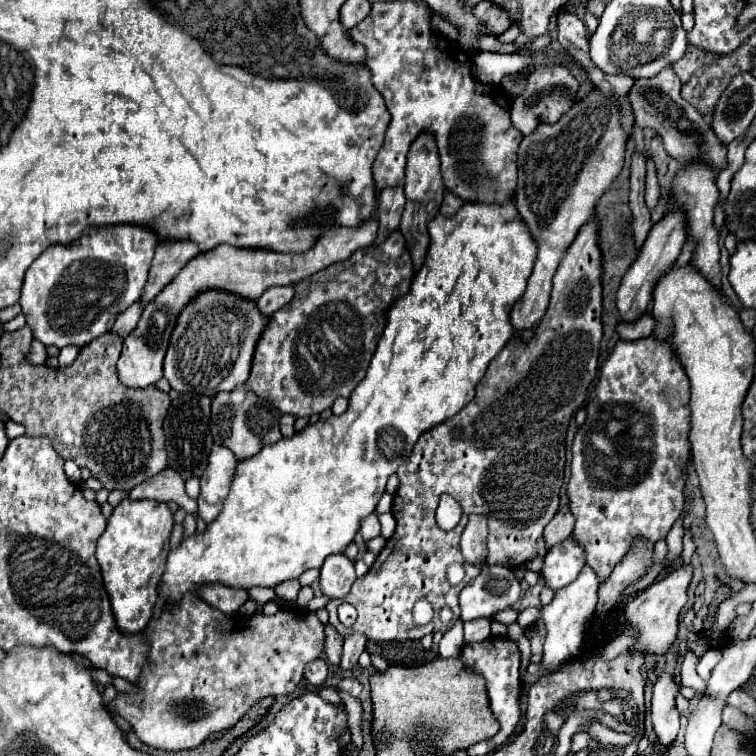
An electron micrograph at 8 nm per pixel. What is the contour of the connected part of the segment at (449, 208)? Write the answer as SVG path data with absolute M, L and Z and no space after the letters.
M446 190L446 192L444 192L444 202L442 202L442 206L440 206L440 214L454 216L460 206L462 206L462 200L456 198L456 194L452 194L452 192Z

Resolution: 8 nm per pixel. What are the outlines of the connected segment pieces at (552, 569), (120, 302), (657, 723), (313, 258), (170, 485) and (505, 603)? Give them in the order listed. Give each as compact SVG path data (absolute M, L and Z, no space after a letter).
M566 538L560 546L552 546L544 560L544 582L552 590L560 590L574 582L584 566L584 550L576 546L576 538Z
M114 224L84 228L82 236L74 244L54 244L46 252L42 252L40 258L36 258L26 270L20 296L22 314L26 316L26 324L32 328L34 338L44 346L52 344L64 348L68 344L74 344L82 348L100 334L106 334L112 328L116 316L140 298L158 242L158 234L150 228L138 224Z
M662 670L658 674L658 680L654 684L652 694L652 724L662 740L662 744L672 744L676 740L678 728L680 728L680 714L676 710L676 694L680 692L678 678Z
M330 208L314 214L314 220L318 224L320 236L316 238L314 246L302 254L282 254L268 248L234 248L230 244L220 244L214 250L192 258L182 268L182 272L156 296L156 300L144 306L138 326L124 338L122 354L116 364L120 382L128 388L146 388L162 378L162 360L164 360L176 318L180 318L180 310L188 306L198 294L208 292L208 290L218 290L218 292L236 294L238 298L244 298L244 300L258 300L262 292L272 286L294 284L298 280L310 278L312 274L328 268L334 262L342 262L350 258L354 250L370 246L378 230L376 212L372 212L370 220L364 220L358 226L340 226L334 220L334 210Z
M162 470L156 478L142 482L140 486L132 488L128 494L132 500L156 500L156 502L176 502L186 512L196 512L196 500L192 500L184 490L184 480L176 470Z
M484 566L482 572L460 592L460 612L462 620L478 620L478 618L494 618L498 612L514 606L522 596L522 588L518 578L510 568L504 566Z

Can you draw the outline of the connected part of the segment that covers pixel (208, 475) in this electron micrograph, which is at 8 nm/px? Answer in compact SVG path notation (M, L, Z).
M212 446L208 456L208 468L200 478L200 496L196 516L210 524L222 510L222 504L230 492L238 458L226 446Z

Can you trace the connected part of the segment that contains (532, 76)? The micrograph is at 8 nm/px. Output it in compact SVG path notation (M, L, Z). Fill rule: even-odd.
M550 64L550 66L538 66L528 74L528 86L524 86L524 94L518 94L512 100L510 106L510 118L516 130L520 130L524 136L532 134L540 124L554 124L558 122L572 106L580 100L580 84L570 74L568 68Z

